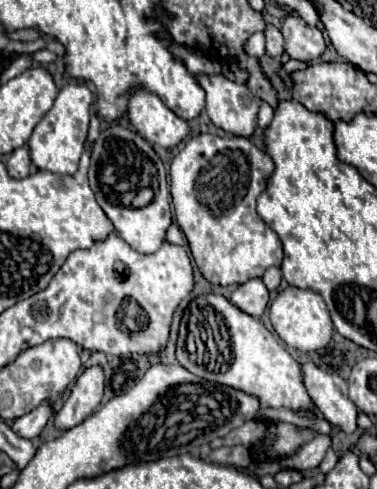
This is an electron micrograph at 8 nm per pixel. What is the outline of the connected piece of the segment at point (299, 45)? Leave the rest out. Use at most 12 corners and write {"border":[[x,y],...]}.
{"border":[[300,16],[280,28],[284,50],[294,60],[312,62],[326,42],[320,28]]}

